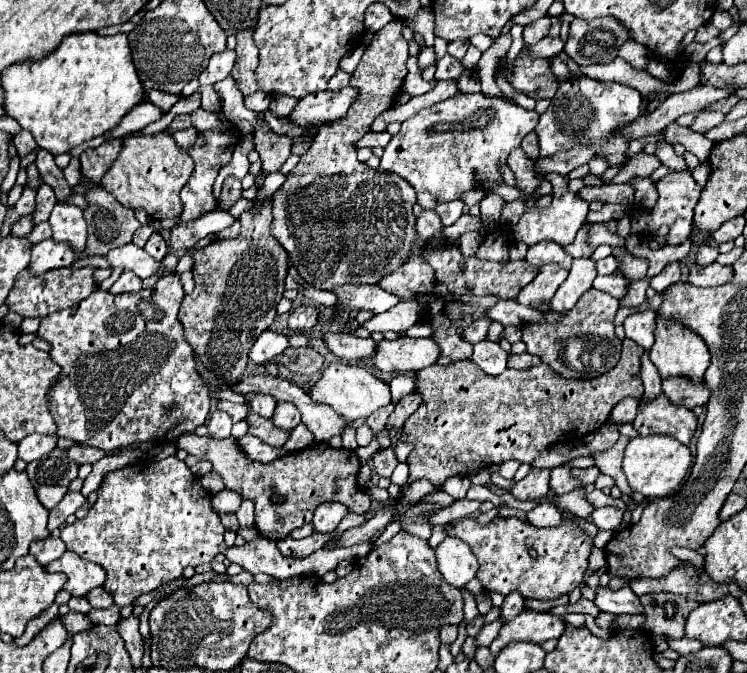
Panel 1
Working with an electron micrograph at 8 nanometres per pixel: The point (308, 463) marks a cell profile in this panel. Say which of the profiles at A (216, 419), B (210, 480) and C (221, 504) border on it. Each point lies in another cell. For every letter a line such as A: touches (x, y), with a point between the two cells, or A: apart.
A: touches (221, 438)
B: touches (220, 477)
C: touches (235, 492)

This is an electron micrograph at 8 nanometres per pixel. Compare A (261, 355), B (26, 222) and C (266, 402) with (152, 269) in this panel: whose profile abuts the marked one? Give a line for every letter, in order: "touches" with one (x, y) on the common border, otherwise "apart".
A: apart
B: apart
C: apart

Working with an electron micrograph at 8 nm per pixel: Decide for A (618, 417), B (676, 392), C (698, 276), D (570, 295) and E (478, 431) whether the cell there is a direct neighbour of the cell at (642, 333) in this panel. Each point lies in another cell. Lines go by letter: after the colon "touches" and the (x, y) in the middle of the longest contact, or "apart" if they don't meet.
A: apart
B: apart
C: apart
D: apart
E: touches (637, 343)

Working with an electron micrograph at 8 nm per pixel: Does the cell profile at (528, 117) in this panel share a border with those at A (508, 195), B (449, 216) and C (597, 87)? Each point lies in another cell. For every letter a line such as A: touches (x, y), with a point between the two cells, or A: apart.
A: touches (495, 184)
B: touches (449, 201)
C: touches (537, 123)

